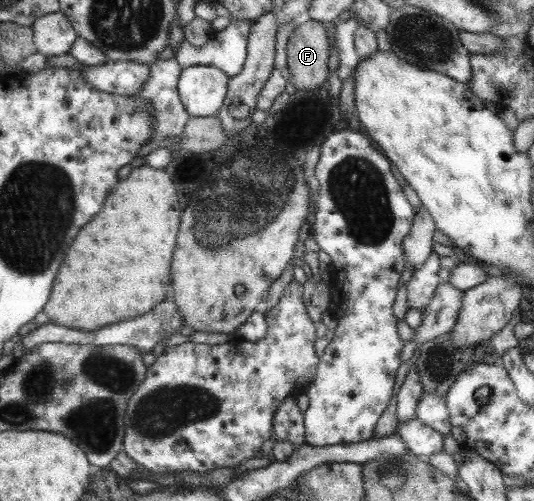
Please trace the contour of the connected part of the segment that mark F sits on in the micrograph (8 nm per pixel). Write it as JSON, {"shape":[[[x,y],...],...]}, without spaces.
{"shape":[[[302,18],[290,33],[286,44],[287,81],[297,91],[310,91],[326,81],[329,73],[329,40],[325,25],[309,18]]]}

